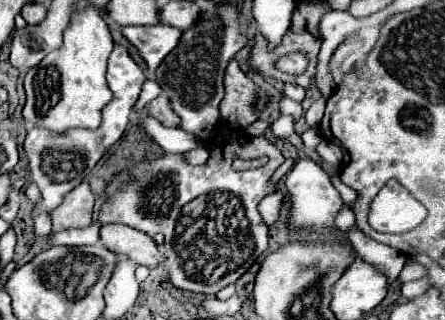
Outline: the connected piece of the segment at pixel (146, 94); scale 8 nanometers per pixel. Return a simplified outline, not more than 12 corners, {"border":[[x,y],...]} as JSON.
{"border":[[146,79],[142,85],[136,113],[144,109],[152,97],[158,97],[162,89],[156,81]]}

